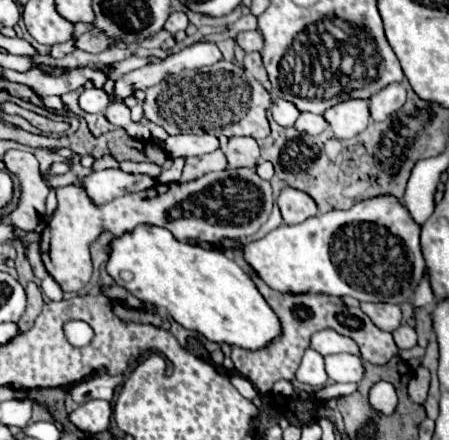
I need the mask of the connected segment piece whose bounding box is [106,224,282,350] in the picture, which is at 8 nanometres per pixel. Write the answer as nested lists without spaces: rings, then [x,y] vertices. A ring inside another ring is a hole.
[[[142,224],[134,232],[114,238],[106,270],[120,286],[128,288],[136,298],[140,298],[146,304],[166,308],[168,314],[180,326],[202,334],[210,342],[230,344],[244,350],[262,350],[282,336],[282,322],[254,286],[252,276],[238,262],[226,258],[218,250],[204,250],[196,244],[178,242],[166,228]]]

